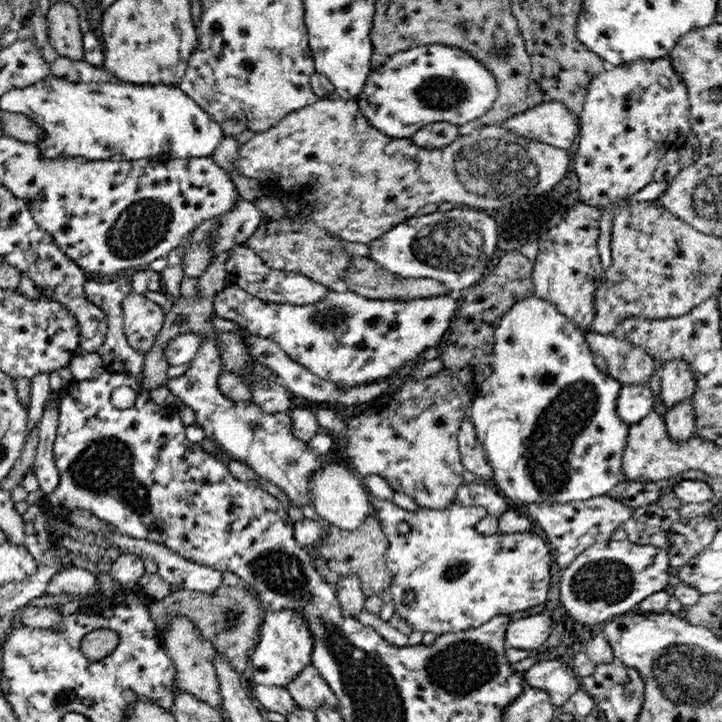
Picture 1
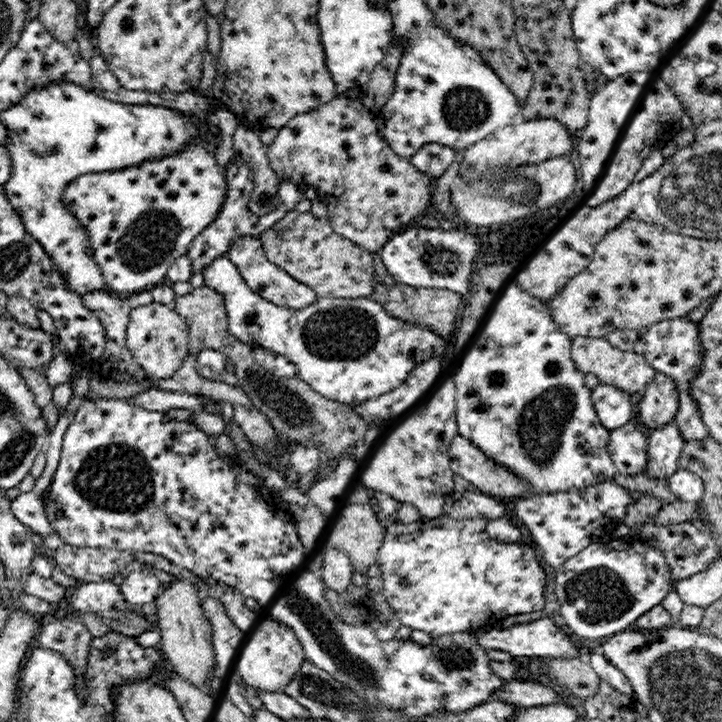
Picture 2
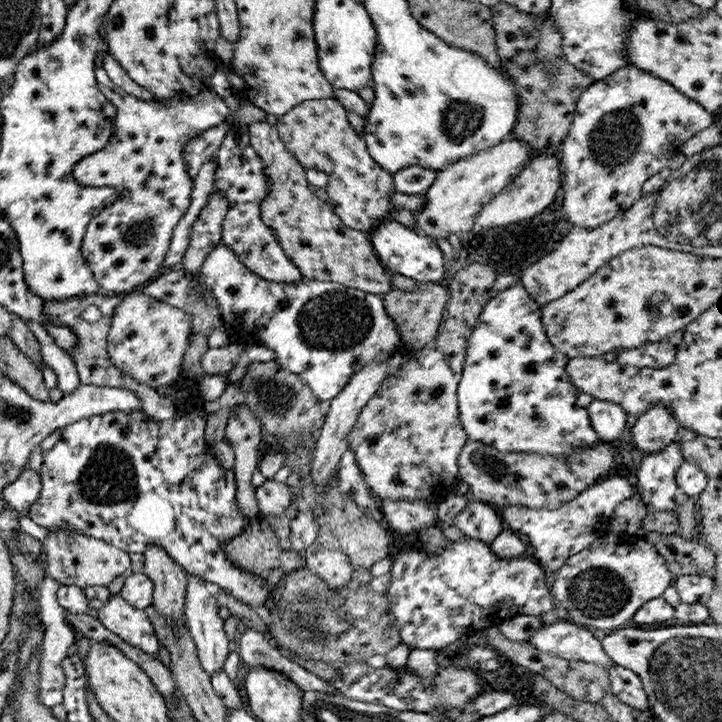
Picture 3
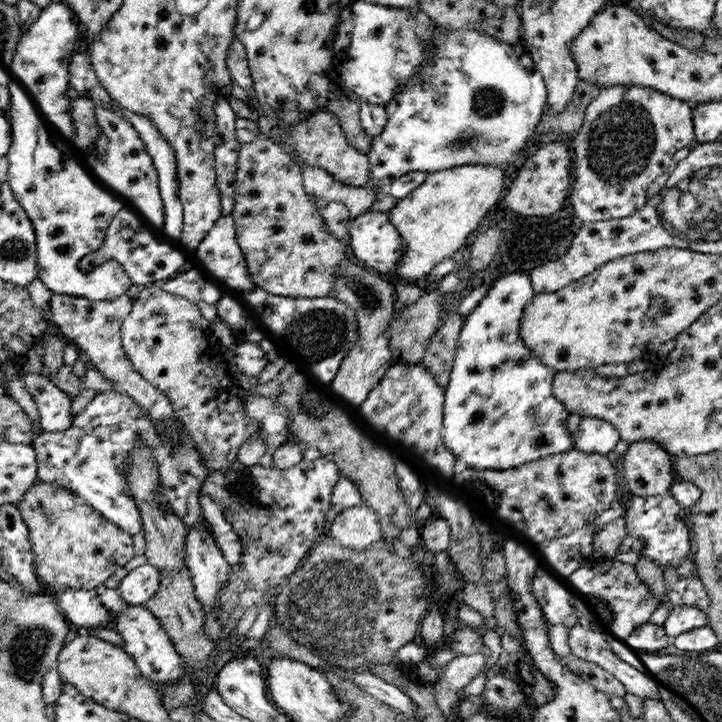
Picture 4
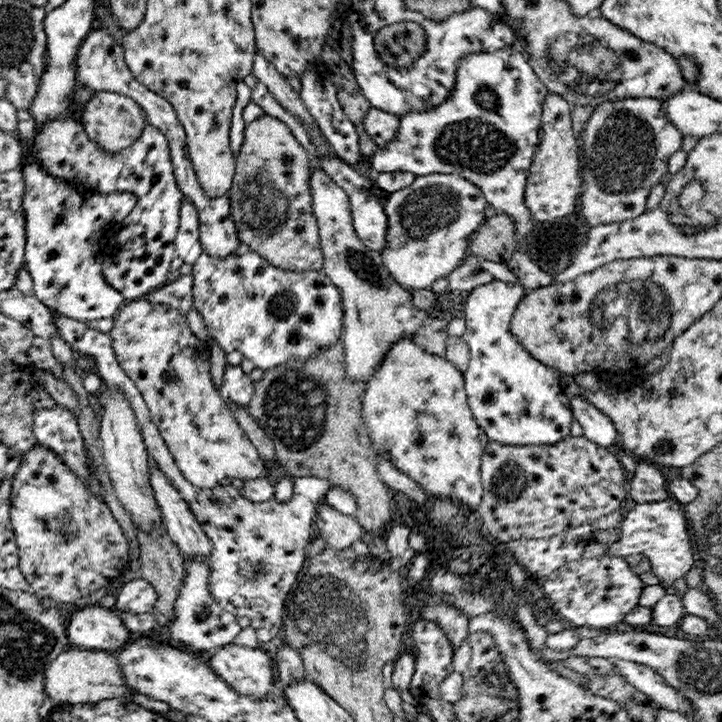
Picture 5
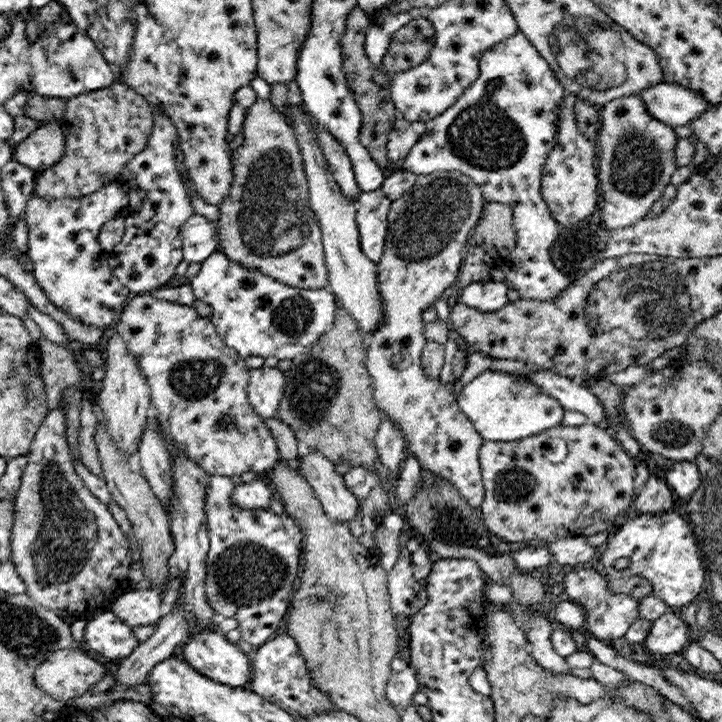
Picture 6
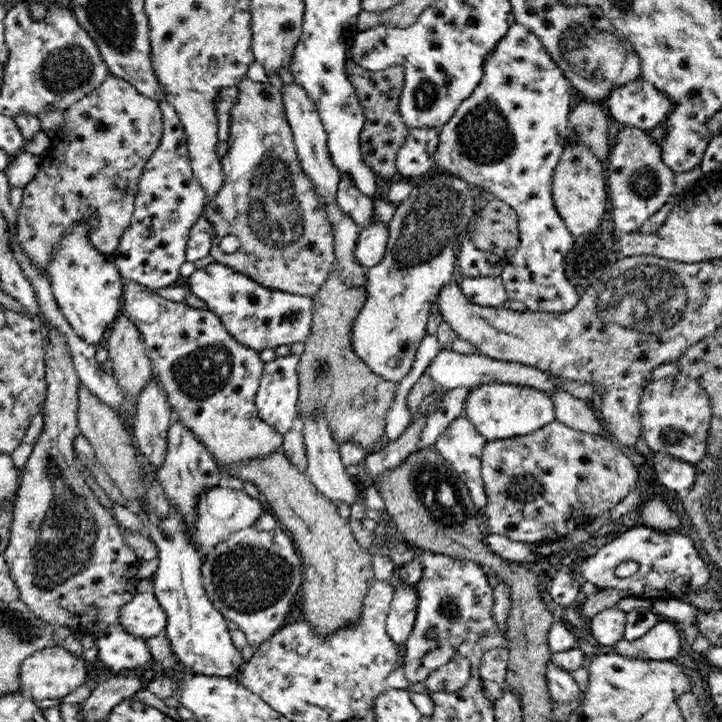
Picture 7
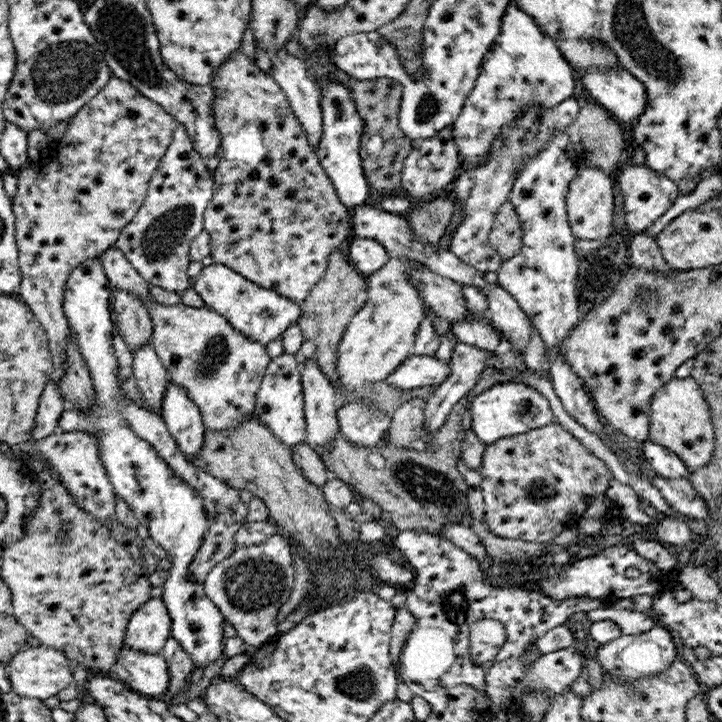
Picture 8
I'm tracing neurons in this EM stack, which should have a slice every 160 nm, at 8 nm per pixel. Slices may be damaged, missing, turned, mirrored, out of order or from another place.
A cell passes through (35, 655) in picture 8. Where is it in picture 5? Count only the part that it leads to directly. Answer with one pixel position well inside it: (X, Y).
(78, 676)

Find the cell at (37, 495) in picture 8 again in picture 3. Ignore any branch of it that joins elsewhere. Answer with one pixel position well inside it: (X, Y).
(22, 495)

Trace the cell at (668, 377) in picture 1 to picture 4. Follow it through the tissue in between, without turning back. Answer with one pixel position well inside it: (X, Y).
(648, 467)

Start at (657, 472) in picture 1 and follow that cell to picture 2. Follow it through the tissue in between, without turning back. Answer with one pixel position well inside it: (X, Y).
(629, 448)

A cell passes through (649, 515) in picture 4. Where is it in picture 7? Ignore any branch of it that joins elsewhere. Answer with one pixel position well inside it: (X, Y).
(669, 567)

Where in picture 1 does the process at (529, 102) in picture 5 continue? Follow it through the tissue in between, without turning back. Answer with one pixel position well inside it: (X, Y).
(426, 84)

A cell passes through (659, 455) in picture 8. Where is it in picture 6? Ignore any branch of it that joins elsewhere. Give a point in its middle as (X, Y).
(683, 478)

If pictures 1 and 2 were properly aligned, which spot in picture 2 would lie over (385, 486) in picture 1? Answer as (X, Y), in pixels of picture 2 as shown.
(373, 485)

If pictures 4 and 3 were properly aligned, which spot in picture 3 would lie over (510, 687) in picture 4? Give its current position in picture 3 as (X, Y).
(499, 692)

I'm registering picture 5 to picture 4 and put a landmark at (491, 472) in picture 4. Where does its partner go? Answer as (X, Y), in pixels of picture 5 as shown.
(515, 453)

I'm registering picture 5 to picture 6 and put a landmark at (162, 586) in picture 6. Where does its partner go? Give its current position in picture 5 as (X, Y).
(165, 585)

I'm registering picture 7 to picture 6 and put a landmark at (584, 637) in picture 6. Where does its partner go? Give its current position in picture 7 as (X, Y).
(584, 637)

